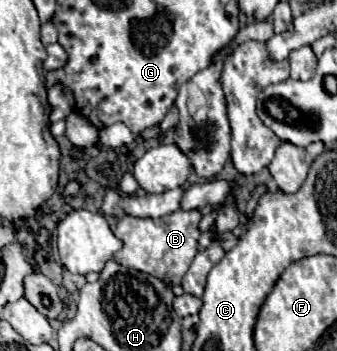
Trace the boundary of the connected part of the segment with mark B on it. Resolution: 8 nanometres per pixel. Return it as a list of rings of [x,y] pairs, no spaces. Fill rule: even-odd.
[[[175,211],[167,217],[161,219],[149,219],[149,217],[133,217],[133,215],[123,215],[115,227],[115,235],[123,241],[123,249],[115,253],[115,261],[155,275],[157,279],[161,279],[163,283],[167,283],[167,287],[175,287],[181,283],[183,275],[187,273],[195,253],[197,253],[197,241],[199,241],[199,221],[201,221],[201,213],[195,211]]]

